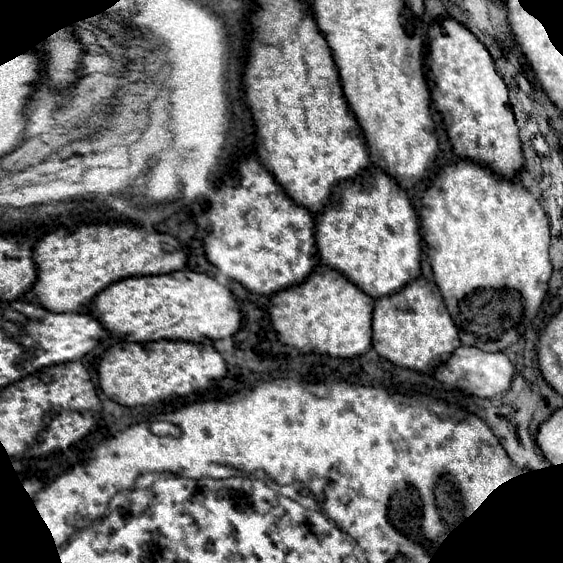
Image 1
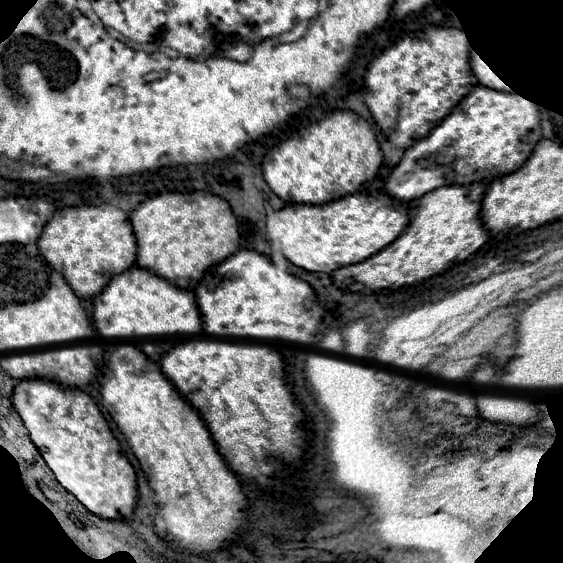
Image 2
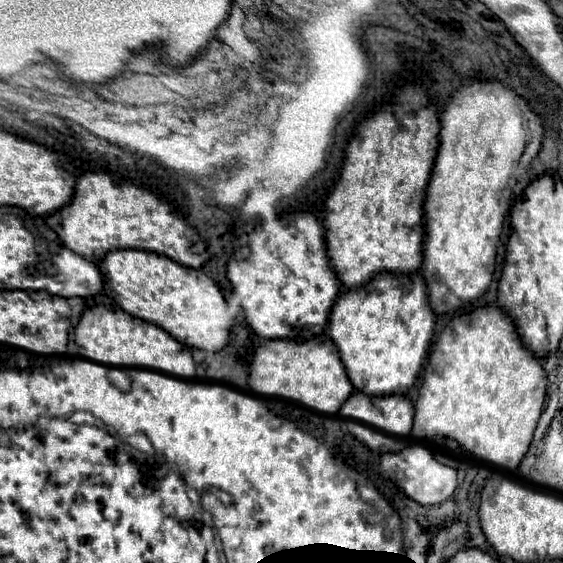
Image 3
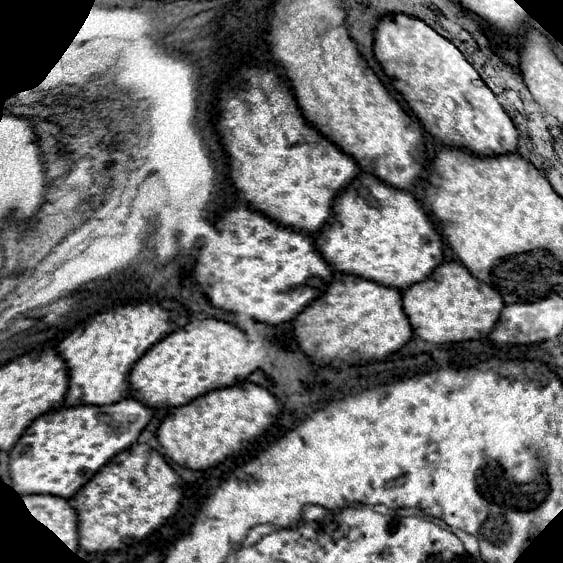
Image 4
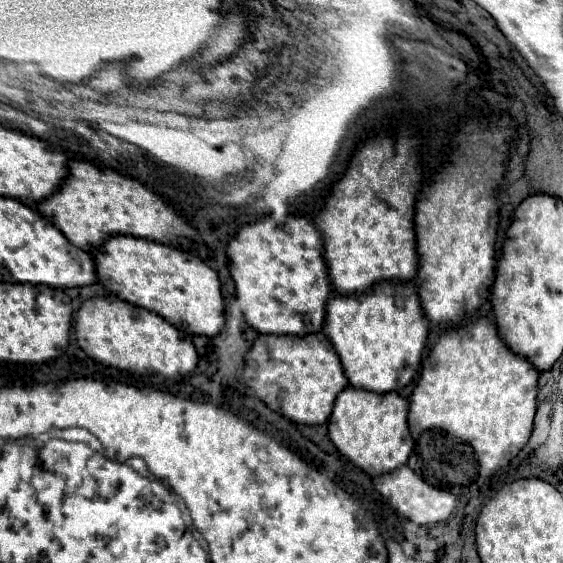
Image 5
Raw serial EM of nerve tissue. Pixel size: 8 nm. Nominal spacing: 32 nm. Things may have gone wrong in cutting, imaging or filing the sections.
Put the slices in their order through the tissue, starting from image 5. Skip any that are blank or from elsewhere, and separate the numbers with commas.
5, 4, 2, 3, 1

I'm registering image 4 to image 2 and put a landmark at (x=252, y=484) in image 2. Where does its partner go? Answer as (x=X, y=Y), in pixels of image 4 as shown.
(x=257, y=54)

